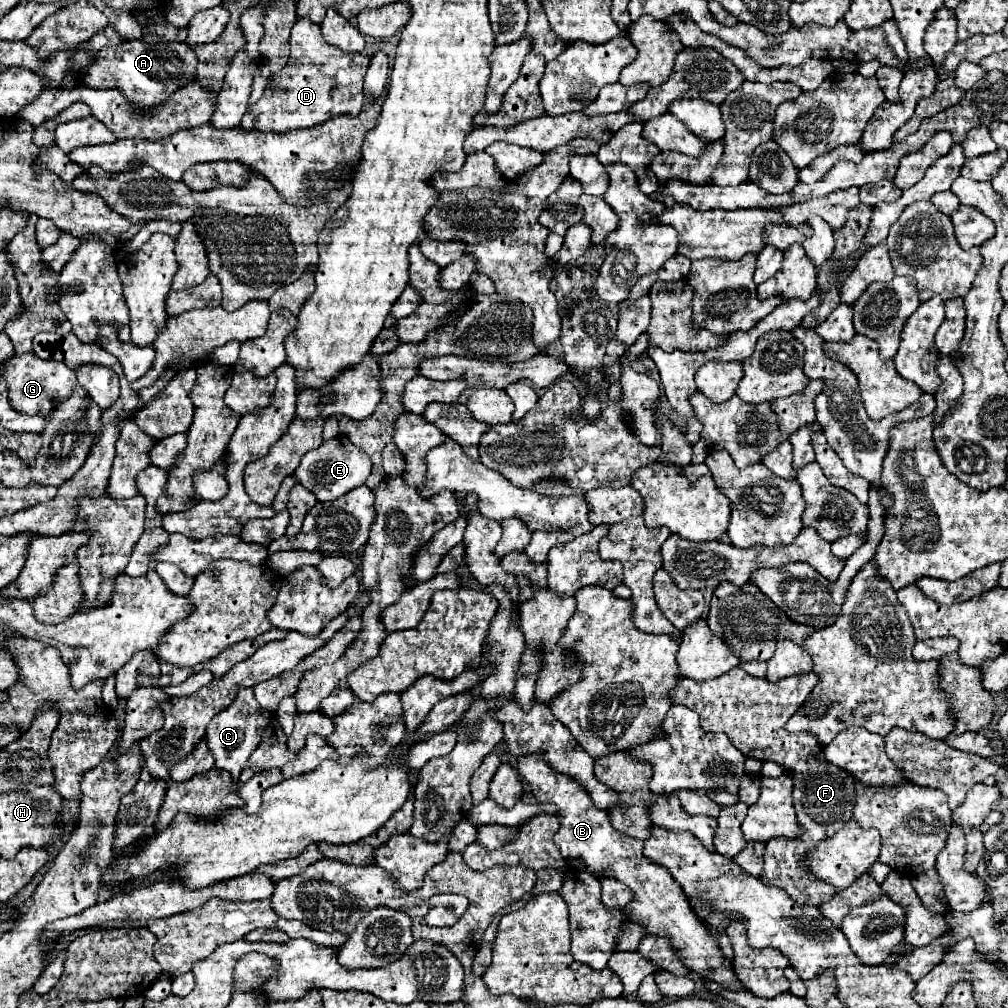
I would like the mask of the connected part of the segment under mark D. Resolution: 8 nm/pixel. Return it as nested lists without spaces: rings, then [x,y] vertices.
[[[299,19],[291,33],[291,57],[289,63],[279,71],[273,73],[267,81],[267,87],[263,91],[263,97],[249,107],[249,111],[243,115],[241,123],[237,127],[243,127],[243,131],[273,131],[273,133],[287,133],[295,129],[307,129],[315,127],[329,117],[337,115],[357,115],[363,107],[363,77],[369,65],[369,57],[357,53],[345,53],[339,47],[331,47],[323,35],[321,27],[317,23],[311,23],[309,19]]]

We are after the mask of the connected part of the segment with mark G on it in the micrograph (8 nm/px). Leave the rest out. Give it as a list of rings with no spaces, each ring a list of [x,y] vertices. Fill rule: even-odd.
[[[31,353],[21,357],[11,357],[3,365],[3,379],[9,387],[9,403],[15,411],[25,415],[47,415],[57,407],[57,403],[65,401],[77,385],[75,371],[59,361],[43,361]]]

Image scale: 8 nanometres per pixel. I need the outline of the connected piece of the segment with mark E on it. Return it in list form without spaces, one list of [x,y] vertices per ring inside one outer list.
[[[337,435],[331,441],[325,441],[315,451],[309,451],[301,459],[301,465],[295,469],[293,479],[299,485],[307,487],[319,501],[333,501],[349,493],[351,489],[363,485],[369,473],[371,473],[371,459],[367,459],[367,455],[363,455],[363,451],[357,449],[347,437]]]

